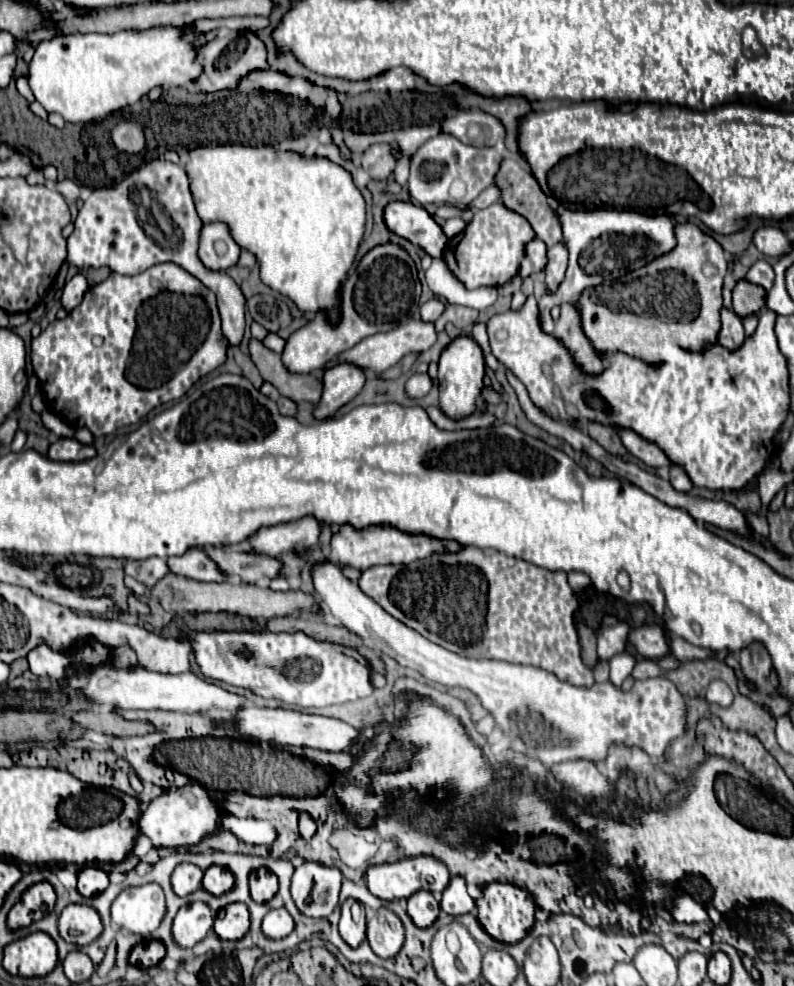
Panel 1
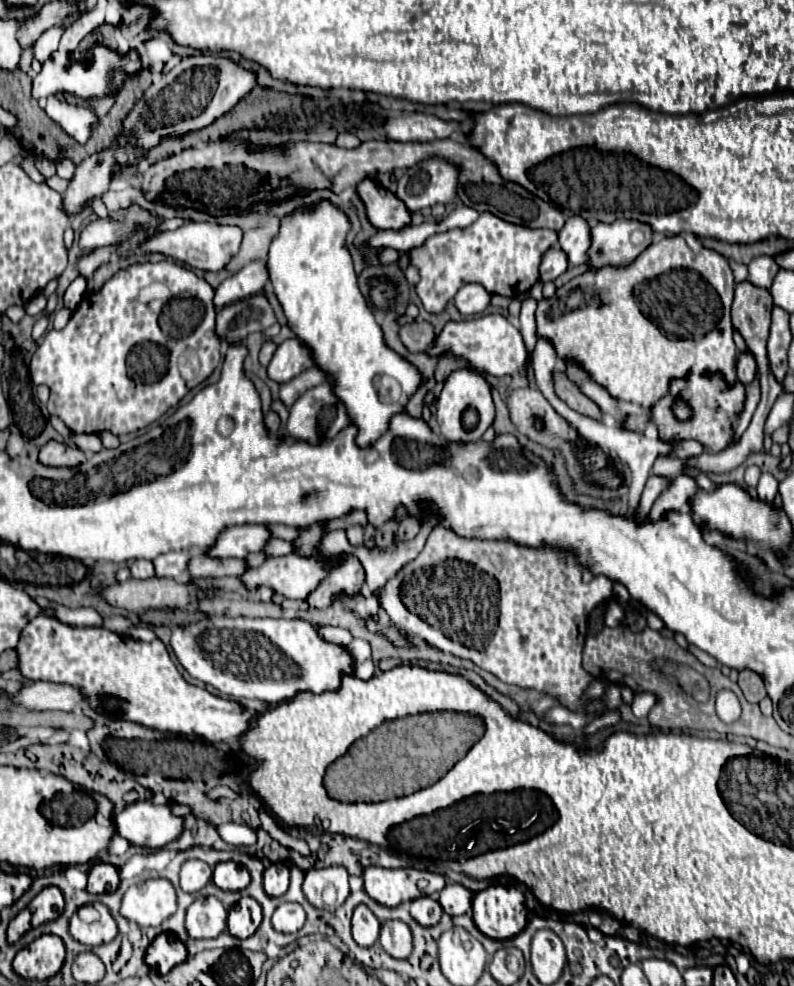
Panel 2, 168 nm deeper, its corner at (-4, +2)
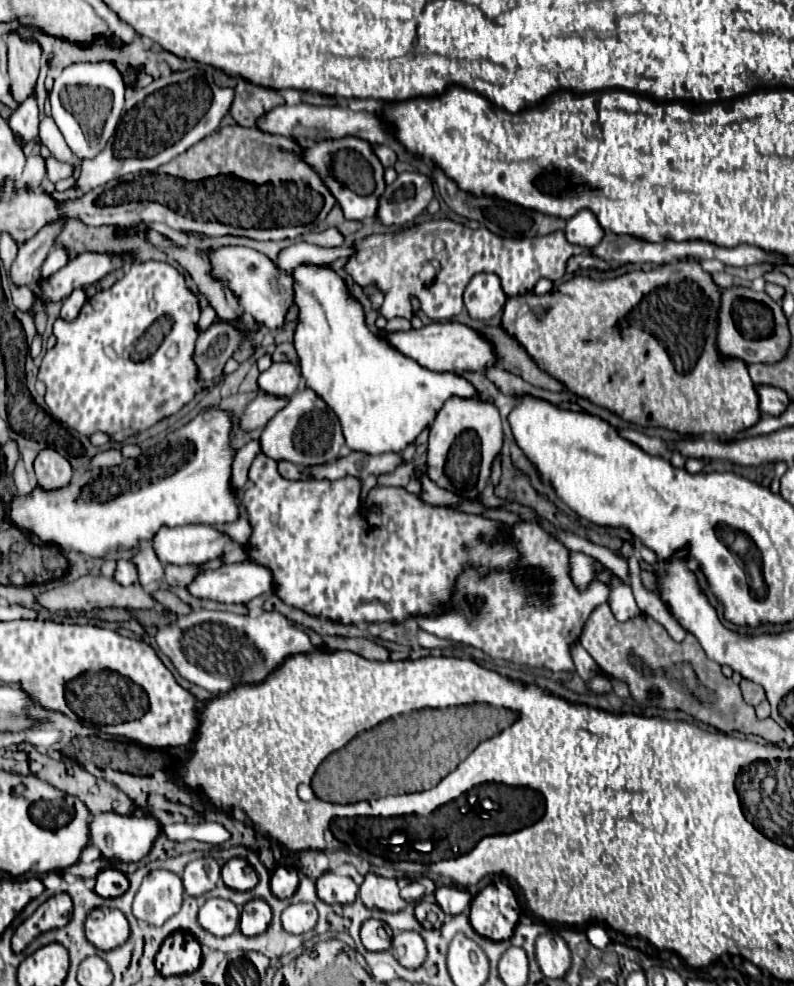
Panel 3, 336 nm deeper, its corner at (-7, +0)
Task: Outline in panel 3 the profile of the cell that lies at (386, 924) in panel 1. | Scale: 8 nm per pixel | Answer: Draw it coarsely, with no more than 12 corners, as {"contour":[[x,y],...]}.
{"contour":[[417,931],[393,937],[391,953],[407,969],[427,957]]}

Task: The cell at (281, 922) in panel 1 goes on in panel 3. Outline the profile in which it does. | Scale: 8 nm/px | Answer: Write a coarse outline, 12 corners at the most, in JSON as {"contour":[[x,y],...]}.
{"contour":[[295,903],[283,911],[285,931],[303,935],[315,927],[313,903]]}

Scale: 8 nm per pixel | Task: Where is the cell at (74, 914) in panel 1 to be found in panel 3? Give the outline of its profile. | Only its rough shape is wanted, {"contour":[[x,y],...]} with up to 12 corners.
{"contour":[[103,909],[103,919],[87,917],[85,933],[99,951],[129,939],[127,917]]}

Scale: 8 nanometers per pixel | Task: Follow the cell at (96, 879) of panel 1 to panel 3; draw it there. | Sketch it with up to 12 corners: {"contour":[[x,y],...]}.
{"contour":[[109,867],[97,875],[95,893],[119,897],[129,889],[125,873]]}

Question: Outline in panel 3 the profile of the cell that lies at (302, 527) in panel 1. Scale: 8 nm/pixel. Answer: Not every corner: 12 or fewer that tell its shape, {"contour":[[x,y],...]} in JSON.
{"contour":[[201,523],[161,527],[151,539],[161,563],[221,557],[229,537]]}

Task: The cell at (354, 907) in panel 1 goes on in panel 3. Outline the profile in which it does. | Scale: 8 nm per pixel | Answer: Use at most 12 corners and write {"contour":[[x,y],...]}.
{"contour":[[379,919],[361,927],[369,951],[391,947],[391,929]]}

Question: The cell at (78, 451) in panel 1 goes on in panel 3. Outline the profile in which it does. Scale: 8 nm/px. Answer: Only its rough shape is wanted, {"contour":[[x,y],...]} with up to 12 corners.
{"contour":[[53,449],[35,459],[37,485],[43,491],[67,487],[71,465]]}

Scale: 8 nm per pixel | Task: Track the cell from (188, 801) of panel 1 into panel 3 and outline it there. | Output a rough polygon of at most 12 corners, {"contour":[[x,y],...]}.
{"contour":[[133,813],[91,817],[89,839],[109,861],[141,861],[161,833]]}

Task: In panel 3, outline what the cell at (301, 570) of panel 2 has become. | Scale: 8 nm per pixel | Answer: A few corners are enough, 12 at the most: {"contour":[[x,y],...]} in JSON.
{"contour":[[253,561],[201,571],[197,599],[247,603],[273,591],[273,575]]}

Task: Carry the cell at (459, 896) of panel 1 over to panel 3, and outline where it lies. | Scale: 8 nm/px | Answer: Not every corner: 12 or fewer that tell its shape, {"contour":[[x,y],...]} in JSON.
{"contour":[[439,887],[435,901],[447,915],[467,911],[471,895],[457,887]]}

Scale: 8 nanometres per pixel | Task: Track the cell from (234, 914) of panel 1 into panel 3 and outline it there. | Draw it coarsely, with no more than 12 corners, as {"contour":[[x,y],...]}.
{"contour":[[251,899],[241,913],[241,933],[261,935],[271,923],[271,907]]}

